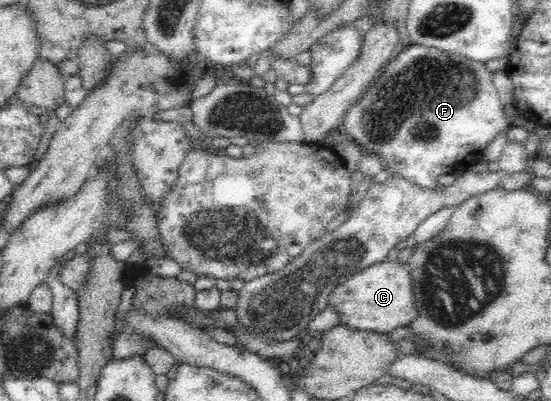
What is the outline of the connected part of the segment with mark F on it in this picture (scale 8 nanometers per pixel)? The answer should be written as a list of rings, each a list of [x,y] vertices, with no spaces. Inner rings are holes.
[[[409,44],[405,48],[398,50],[392,57],[384,64],[379,72],[377,80],[368,88],[366,93],[358,99],[358,101],[349,107],[347,113],[343,116],[343,124],[340,130],[345,130],[345,137],[351,138],[357,145],[361,146],[363,151],[375,153],[381,159],[387,162],[390,168],[391,175],[403,177],[407,181],[425,189],[436,189],[438,186],[438,178],[441,175],[455,174],[457,172],[464,172],[471,166],[480,161],[483,156],[483,151],[487,148],[496,135],[509,132],[514,126],[513,118],[508,118],[506,111],[508,109],[501,104],[499,92],[493,85],[492,72],[485,67],[485,63],[471,60],[470,58],[461,56],[457,53],[445,52],[430,46],[423,46],[418,44]]]

